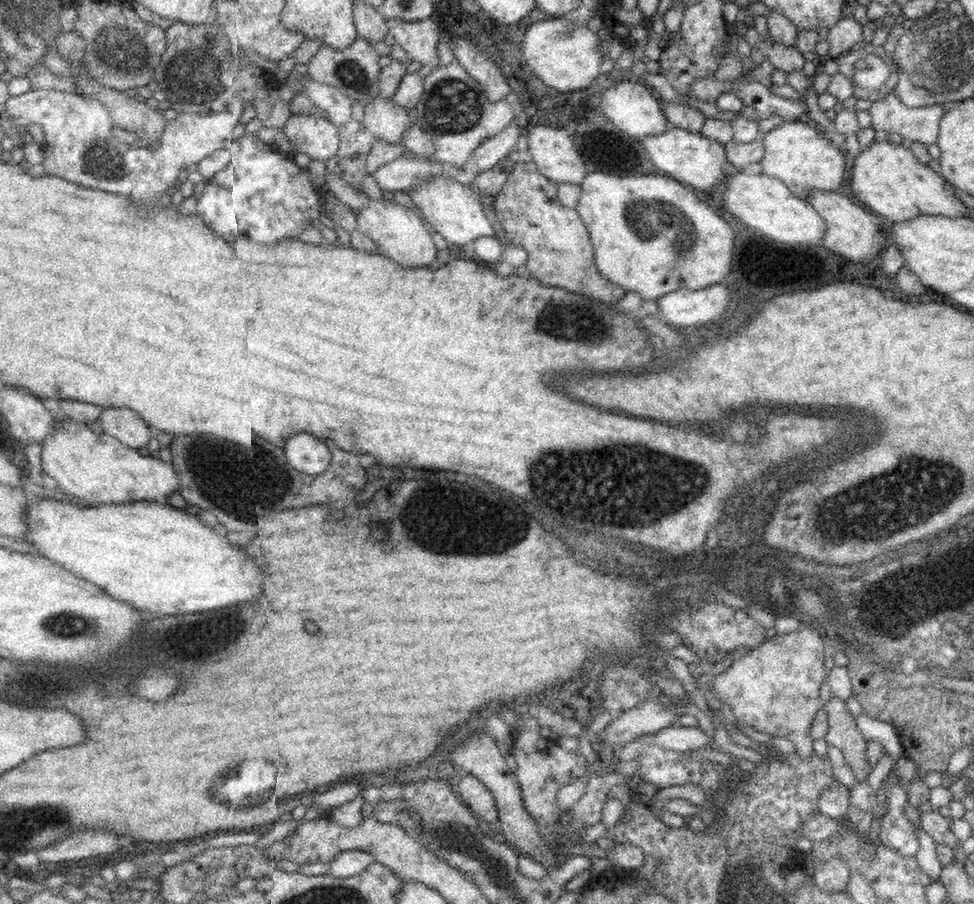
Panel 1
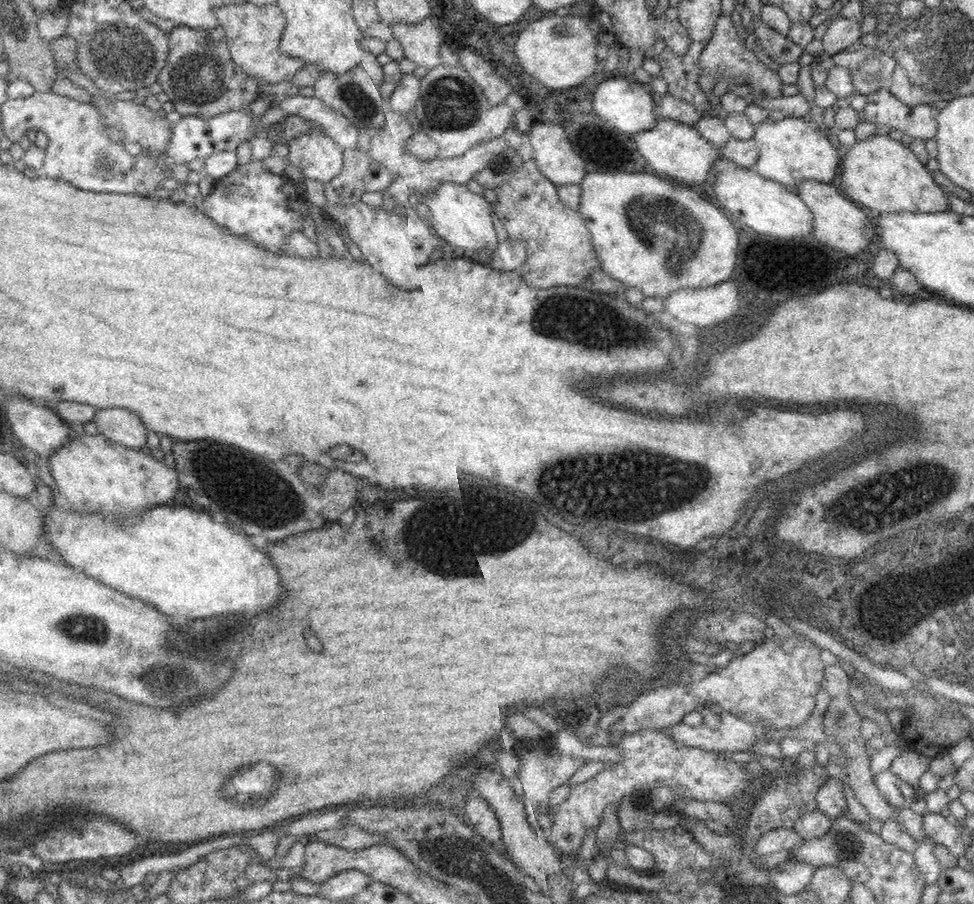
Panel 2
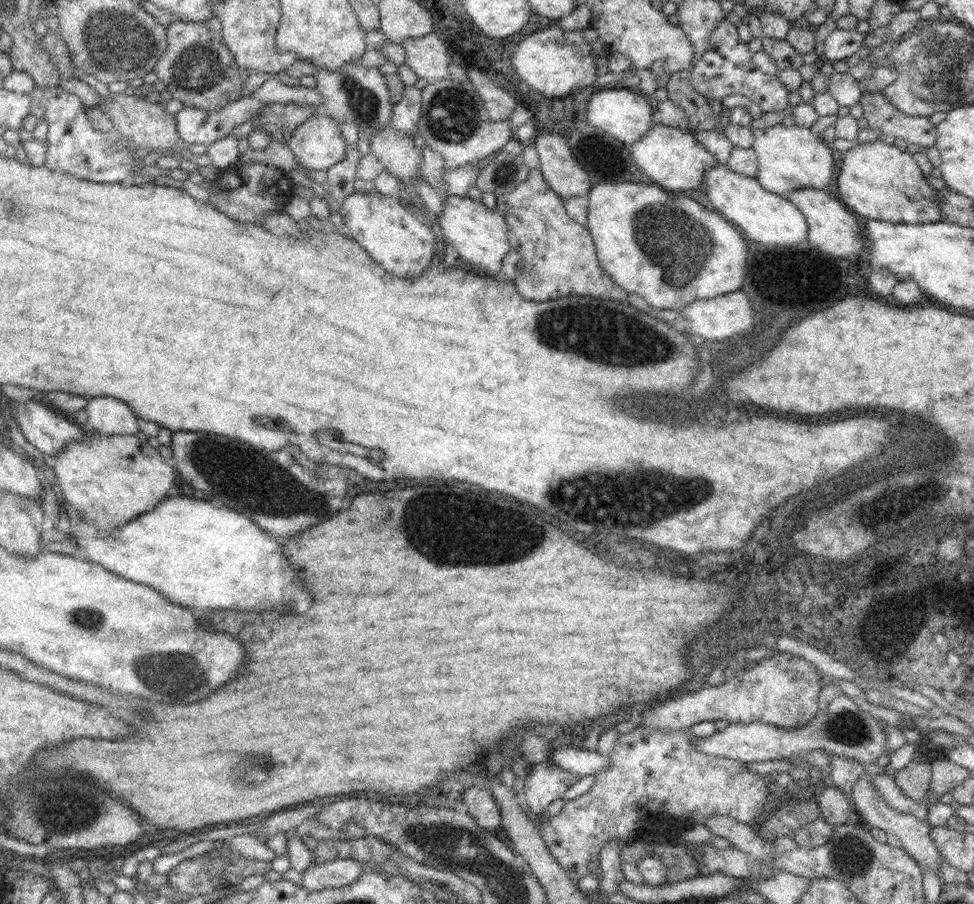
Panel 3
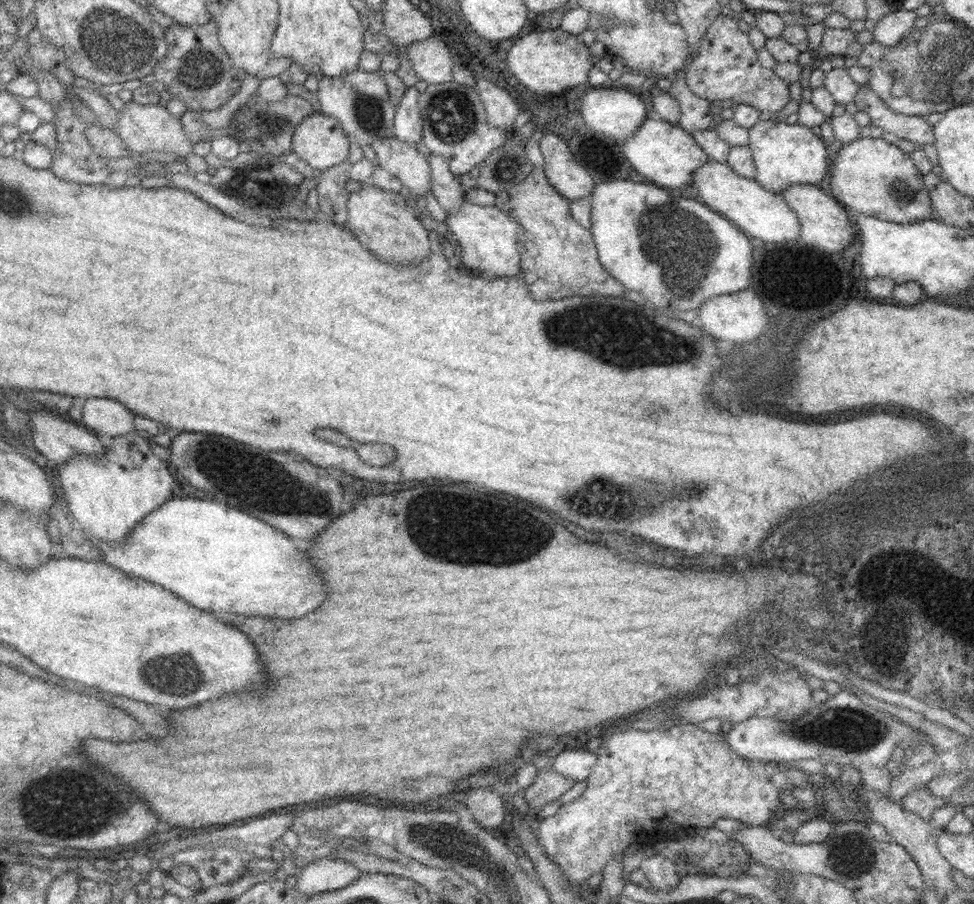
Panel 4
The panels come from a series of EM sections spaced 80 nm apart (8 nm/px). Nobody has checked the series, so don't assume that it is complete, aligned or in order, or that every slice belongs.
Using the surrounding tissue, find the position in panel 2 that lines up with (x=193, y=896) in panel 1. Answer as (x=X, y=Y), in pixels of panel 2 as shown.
(x=195, y=898)

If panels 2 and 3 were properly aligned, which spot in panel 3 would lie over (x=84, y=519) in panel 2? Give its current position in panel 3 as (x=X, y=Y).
(x=82, y=508)

